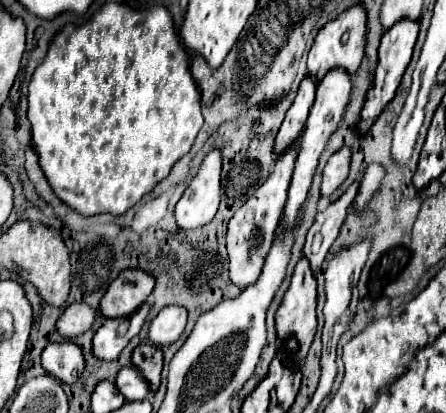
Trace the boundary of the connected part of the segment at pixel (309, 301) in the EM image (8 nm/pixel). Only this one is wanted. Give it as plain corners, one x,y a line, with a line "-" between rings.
300,258
300,262
296,264
290,288
286,290
284,300
282,300
282,304
276,312
276,332
278,332
280,340
296,336
298,354
294,356
294,362
300,364
306,358
308,348
310,348
310,344
314,340
314,334
316,334
316,278
314,278
314,272
304,258

